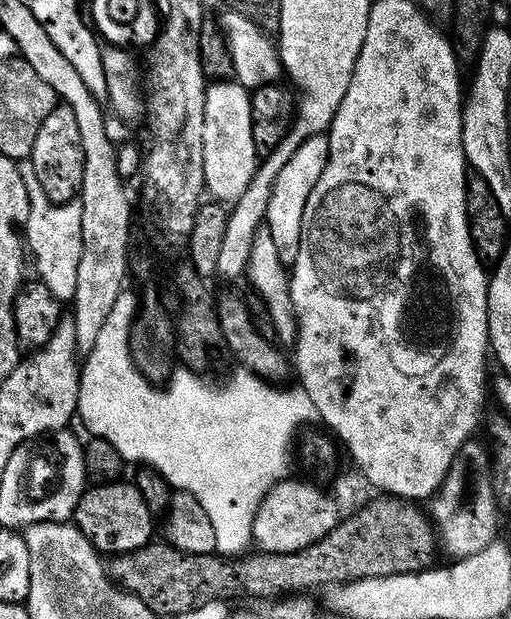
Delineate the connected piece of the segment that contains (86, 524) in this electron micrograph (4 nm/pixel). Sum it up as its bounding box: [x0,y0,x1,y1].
[73,480,153,556]

